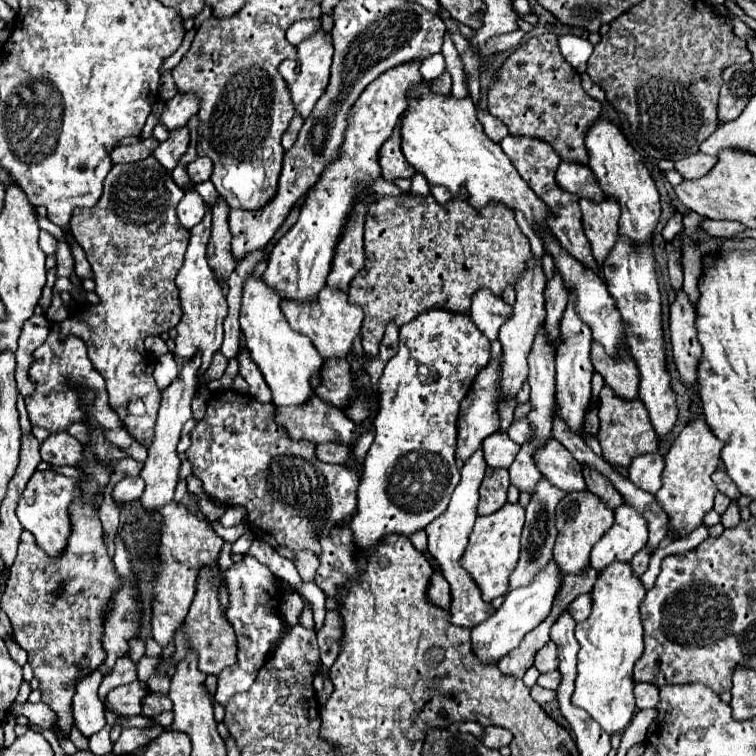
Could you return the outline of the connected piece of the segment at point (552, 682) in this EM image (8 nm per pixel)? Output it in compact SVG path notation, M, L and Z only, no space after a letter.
M547 672L547 674L541 674L539 676L539 680L537 680L537 684L539 686L543 686L543 688L551 688L551 690L557 690L559 688L559 684L561 684L561 674L559 672Z

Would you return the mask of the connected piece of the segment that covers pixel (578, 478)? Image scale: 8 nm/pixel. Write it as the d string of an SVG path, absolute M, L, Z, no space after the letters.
M549 440L541 450L535 454L537 468L543 472L543 476L563 492L581 492L587 490L583 466L557 444L557 440Z

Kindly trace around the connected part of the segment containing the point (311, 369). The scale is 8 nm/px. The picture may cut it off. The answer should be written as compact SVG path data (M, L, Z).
M253 274L245 282L239 322L247 338L249 356L259 366L267 386L273 392L273 404L275 406L307 404L315 394L311 378L321 372L323 360L307 336L301 336L295 330L291 330L281 312L281 298L271 288L261 284L261 280L255 278Z

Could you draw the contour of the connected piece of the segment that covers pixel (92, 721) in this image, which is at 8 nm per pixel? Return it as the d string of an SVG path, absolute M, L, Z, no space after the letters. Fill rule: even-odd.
M97 668L77 680L77 688L73 694L71 708L73 708L75 726L87 738L105 726L103 704L97 696L97 688L99 688L101 680L103 680L103 672Z

